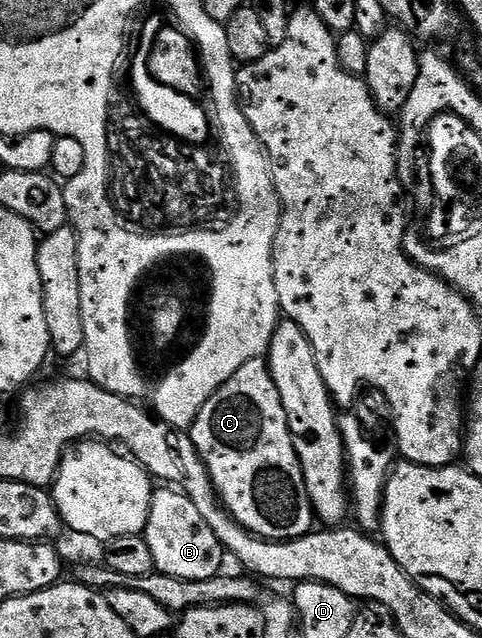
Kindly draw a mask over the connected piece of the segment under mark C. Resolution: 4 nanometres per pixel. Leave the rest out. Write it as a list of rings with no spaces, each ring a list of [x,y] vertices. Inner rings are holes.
[[[266,356],[249,359],[226,381],[201,407],[189,432],[215,490],[239,525],[268,541],[292,541],[312,532],[307,484]]]

